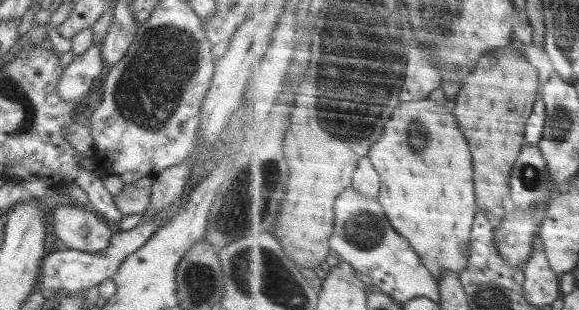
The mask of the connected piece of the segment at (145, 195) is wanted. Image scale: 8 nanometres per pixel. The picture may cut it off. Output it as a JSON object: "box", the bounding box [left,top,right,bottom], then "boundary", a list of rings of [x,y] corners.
{"box":[113,176,152,215],"boundary":[[[143,176],[125,184],[123,191],[113,197],[117,210],[123,215],[143,215],[151,203],[152,180]]]}

